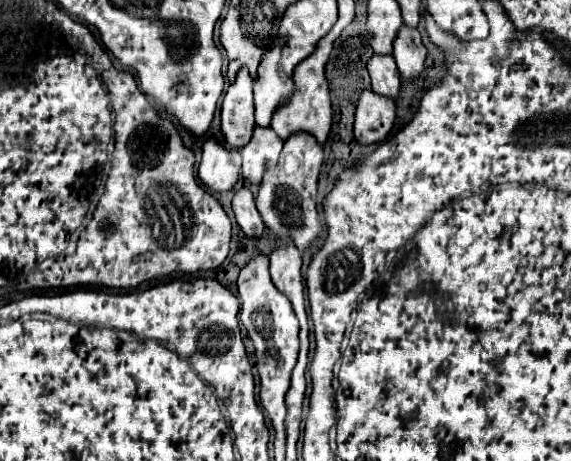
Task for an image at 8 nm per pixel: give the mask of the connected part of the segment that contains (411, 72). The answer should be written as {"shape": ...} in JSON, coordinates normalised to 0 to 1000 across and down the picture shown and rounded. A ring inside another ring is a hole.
{"shape":[[[704,54],[704,67],[697,67],[697,85],[690,85],[687,119],[697,137],[704,171],[718,176],[732,167],[743,150],[743,128],[746,128],[746,102],[736,85],[736,72],[725,59]]]}

